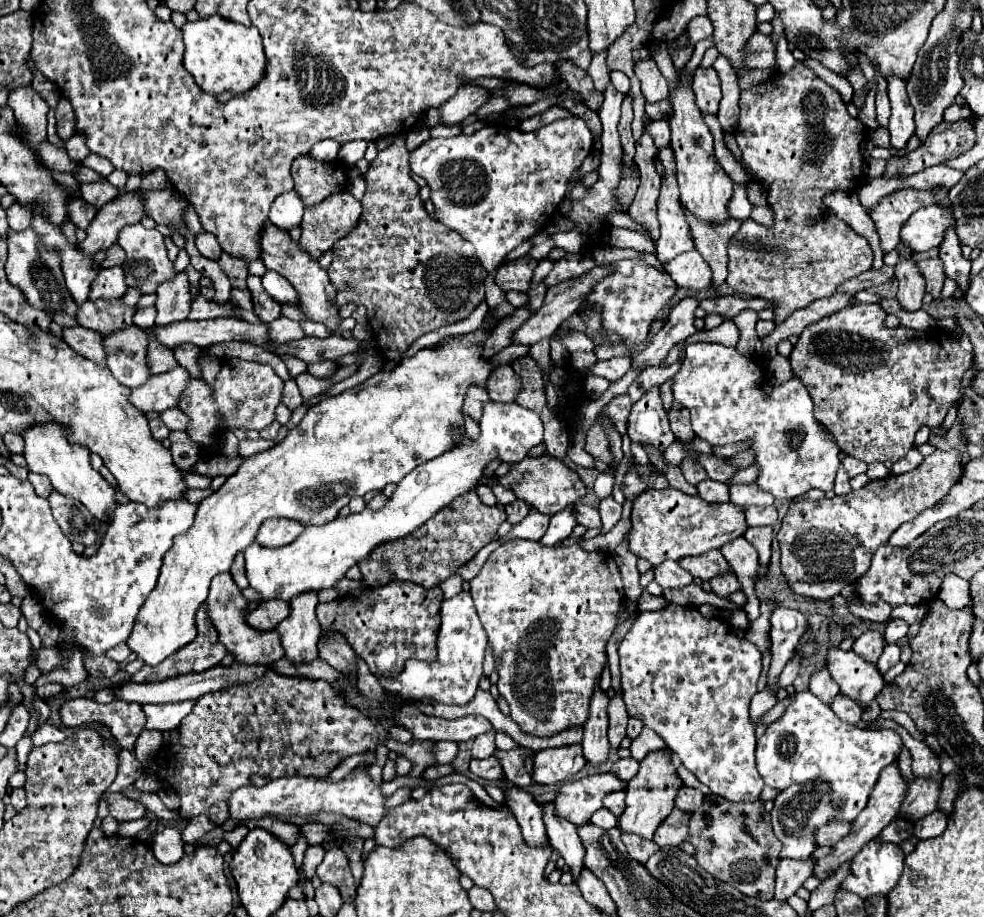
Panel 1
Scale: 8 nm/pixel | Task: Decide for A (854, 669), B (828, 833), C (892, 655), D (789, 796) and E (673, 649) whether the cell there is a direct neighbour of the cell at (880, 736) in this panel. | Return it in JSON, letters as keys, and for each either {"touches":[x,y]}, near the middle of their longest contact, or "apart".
{"A":"apart","B":{"touches":[844,821]},"C":"apart","D":{"touches":[829,789]},"E":{"touches":[755,764]}}

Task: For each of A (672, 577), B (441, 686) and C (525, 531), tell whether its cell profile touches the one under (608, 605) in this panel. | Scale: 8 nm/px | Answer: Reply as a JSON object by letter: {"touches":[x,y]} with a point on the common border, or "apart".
{"A":"apart","B":{"touches":[478,616]},"C":{"touches":[521,539]}}

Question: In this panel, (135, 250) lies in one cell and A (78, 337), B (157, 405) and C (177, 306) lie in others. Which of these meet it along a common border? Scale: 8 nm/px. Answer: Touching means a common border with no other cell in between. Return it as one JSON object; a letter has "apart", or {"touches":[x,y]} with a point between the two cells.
{"A":"apart","B":"apart","C":{"touches":[164,281]}}

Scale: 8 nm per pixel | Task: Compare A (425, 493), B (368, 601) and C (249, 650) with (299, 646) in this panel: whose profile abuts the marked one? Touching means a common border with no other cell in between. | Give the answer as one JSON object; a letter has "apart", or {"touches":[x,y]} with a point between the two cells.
{"A":{"touches":[301,594]},"B":{"touches":[317,618]},"C":{"touches":[280,643]}}

